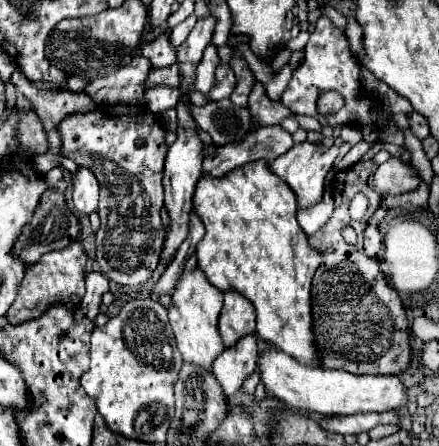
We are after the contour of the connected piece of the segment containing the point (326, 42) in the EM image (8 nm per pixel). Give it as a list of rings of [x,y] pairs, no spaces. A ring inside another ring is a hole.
[[[320,16],[316,22],[316,30],[312,32],[306,50],[304,50],[304,62],[292,72],[292,78],[288,82],[288,88],[281,95],[281,103],[290,108],[294,114],[306,114],[316,118],[322,126],[344,126],[344,124],[352,124],[352,126],[374,126],[380,124],[382,118],[382,104],[380,100],[372,98],[372,94],[366,94],[362,90],[360,84],[360,64],[356,60],[356,56],[350,50],[348,44],[348,36],[344,34],[344,30],[340,30],[330,18]],[[322,90],[336,90],[344,96],[346,104],[344,108],[336,114],[336,116],[318,116],[316,112],[316,98]]]

